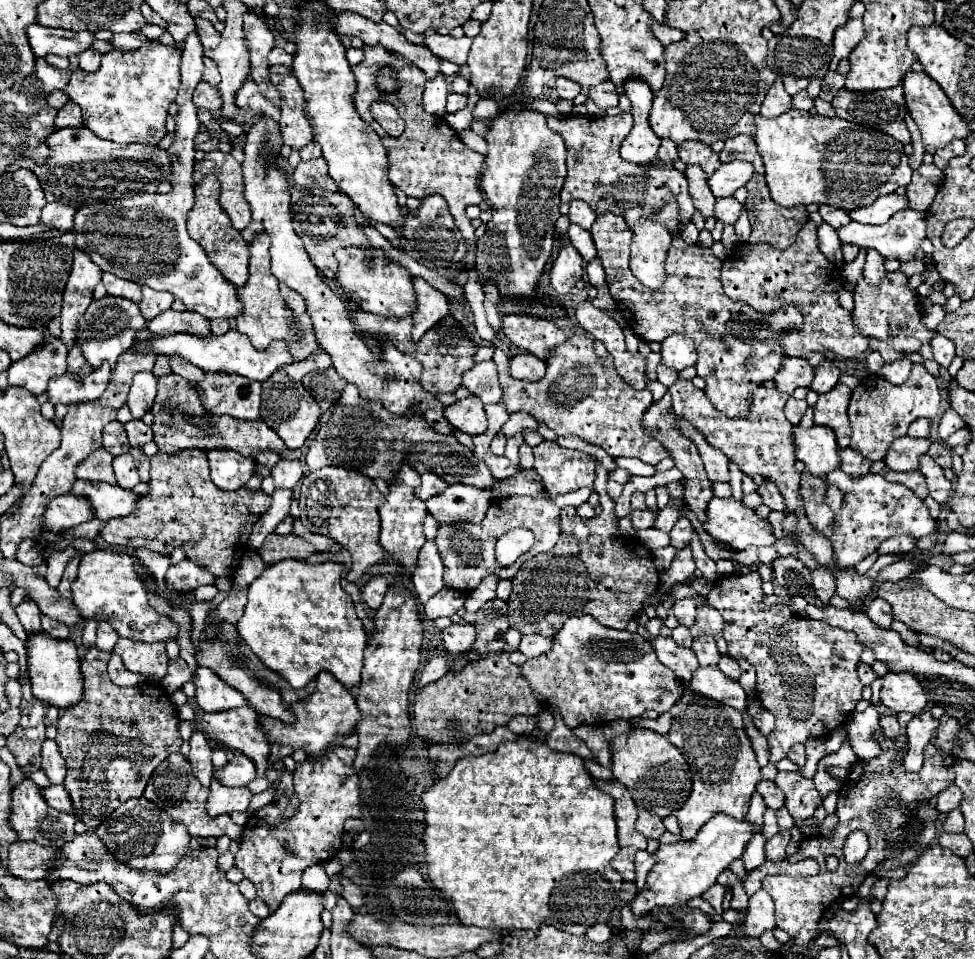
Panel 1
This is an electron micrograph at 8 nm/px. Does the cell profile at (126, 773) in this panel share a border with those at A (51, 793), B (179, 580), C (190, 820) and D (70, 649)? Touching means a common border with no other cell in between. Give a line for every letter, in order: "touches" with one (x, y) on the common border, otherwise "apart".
A: touches (69, 797)
B: apart
C: touches (155, 768)
D: touches (82, 687)

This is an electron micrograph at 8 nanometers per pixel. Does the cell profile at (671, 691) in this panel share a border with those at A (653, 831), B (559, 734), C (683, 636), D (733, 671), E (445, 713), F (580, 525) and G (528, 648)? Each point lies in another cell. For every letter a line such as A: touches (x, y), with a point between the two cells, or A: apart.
A: apart
B: touches (566, 722)
C: apart
D: apart
E: touches (530, 687)
F: touches (593, 618)
G: touches (544, 652)

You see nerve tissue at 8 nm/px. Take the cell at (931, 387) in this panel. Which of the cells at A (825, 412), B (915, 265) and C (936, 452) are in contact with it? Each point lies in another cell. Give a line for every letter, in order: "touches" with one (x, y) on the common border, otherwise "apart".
A: touches (848, 418)
B: apart
C: apart

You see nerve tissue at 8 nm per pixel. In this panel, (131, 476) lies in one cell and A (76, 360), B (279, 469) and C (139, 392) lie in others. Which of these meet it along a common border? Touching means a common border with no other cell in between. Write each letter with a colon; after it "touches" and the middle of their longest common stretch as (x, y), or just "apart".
A: apart
B: apart
C: apart

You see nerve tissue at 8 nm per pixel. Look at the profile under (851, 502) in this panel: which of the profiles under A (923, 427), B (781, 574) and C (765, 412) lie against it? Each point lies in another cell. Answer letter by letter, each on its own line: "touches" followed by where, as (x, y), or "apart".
A: apart
B: touches (810, 579)
C: touches (812, 527)

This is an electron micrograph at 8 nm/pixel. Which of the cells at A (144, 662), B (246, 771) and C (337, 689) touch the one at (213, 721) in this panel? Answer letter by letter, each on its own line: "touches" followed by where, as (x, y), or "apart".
A: apart
B: touches (253, 762)
C: touches (263, 730)

